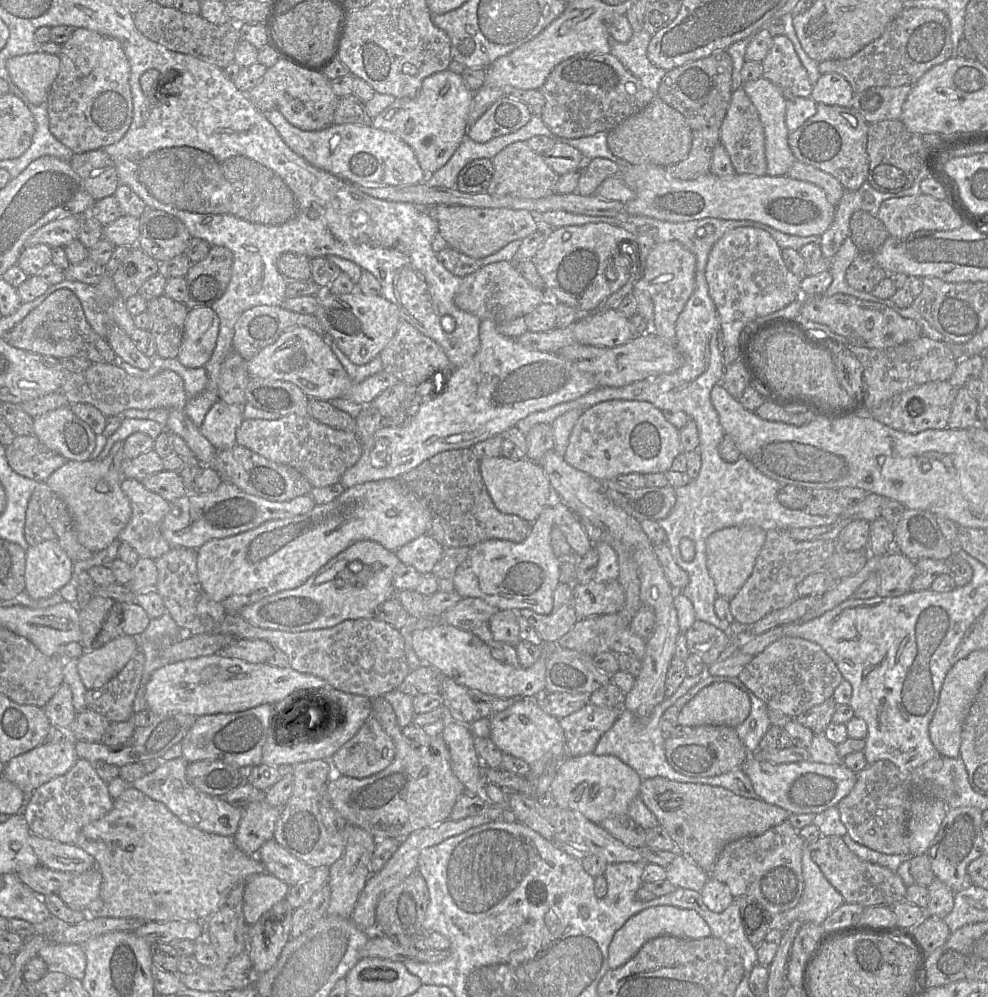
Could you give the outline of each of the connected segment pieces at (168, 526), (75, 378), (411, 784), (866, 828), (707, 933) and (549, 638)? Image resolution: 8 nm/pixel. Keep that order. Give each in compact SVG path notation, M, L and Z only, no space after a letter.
M230 482L222 484L214 491L202 494L189 494L171 502L171 510L162 522L164 538L173 547L198 550L206 542L222 539L252 530L261 524L279 519L287 519L311 511L316 505L308 494L289 501L269 501L248 494Z
M119 362L92 363L81 372L71 372L60 390L69 404L88 403L96 407L106 417L122 415L127 409L182 409L188 402L184 382L180 375L164 370L152 377L142 378L128 373Z
M383 697L371 699L372 716L395 745L392 763L367 778L334 774L327 783L332 806L348 823L371 833L376 839L403 839L415 830L435 826L450 819L458 798L465 792L451 767L449 749L441 735L414 747L403 736L393 708Z
M878 760L857 773L854 787L837 805L840 820L847 829L851 839L860 845L866 846L884 854L908 853L908 822L912 813L915 817L922 817L928 806L936 799L945 801L945 792L930 780L919 777L918 772L901 771L889 760Z
M674 906L650 907L630 917L624 925L615 932L608 948L609 968L613 970L624 965L646 942L659 936L702 939L711 937L712 935L708 924L694 910Z
M559 583L553 593L551 613L537 614L530 609L514 610L526 619L537 631L543 643L554 643L564 636L577 622L575 614L572 584Z

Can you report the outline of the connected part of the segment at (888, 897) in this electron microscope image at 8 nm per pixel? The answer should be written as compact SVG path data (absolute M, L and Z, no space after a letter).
M820 836L808 844L811 858L828 882L842 895L845 903L863 907L888 906L905 901L905 886L901 877L890 869L861 860L840 836Z

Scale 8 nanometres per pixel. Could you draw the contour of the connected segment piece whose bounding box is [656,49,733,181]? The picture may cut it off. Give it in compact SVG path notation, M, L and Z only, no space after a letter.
M725 49L671 69L662 78L656 95L684 116L692 133L686 158L664 167L672 178L690 181L709 173L712 152L720 143L720 127L730 104L732 70L732 59Z

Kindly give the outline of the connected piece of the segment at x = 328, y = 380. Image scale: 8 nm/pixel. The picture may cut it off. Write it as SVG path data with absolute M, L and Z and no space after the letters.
M307 327L286 330L276 342L264 347L251 359L246 360L245 367L250 377L291 382L312 399L330 401L343 398L361 405L370 404L380 393L399 382L398 378L384 370L362 382L353 382L327 344L325 336Z

